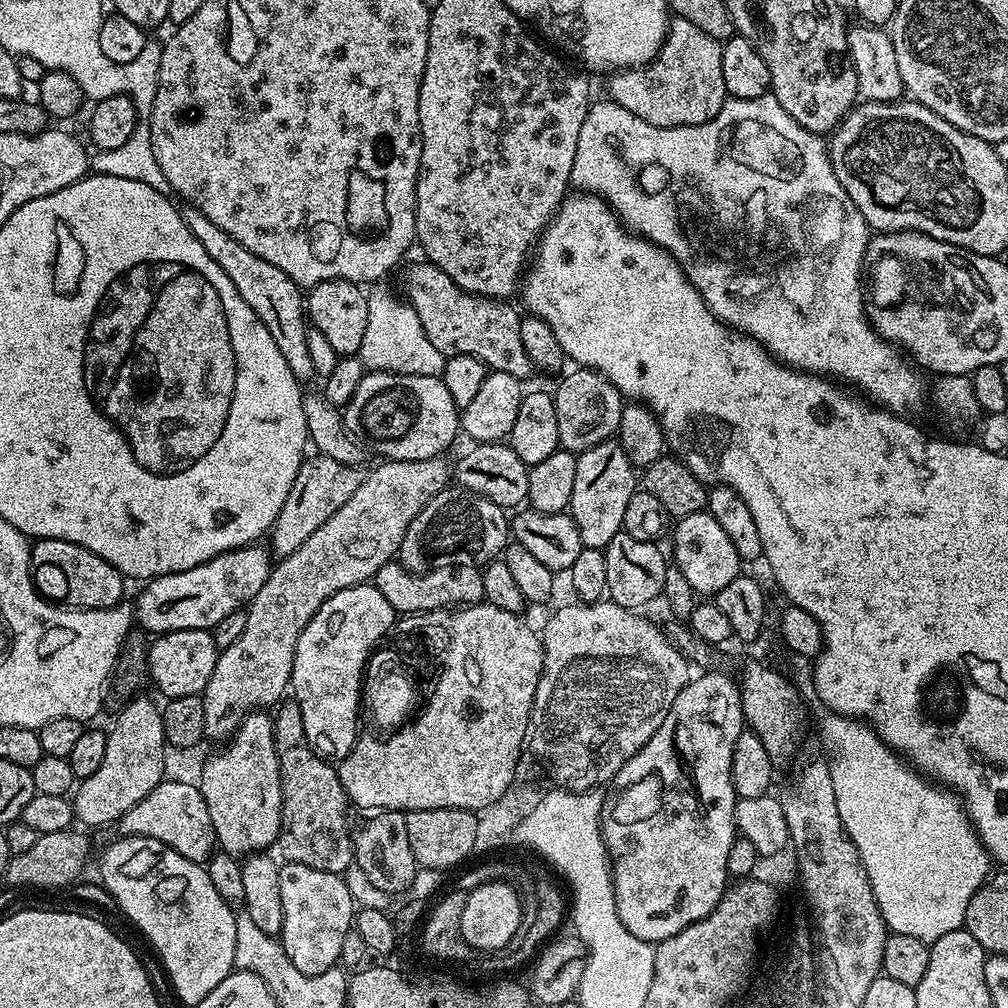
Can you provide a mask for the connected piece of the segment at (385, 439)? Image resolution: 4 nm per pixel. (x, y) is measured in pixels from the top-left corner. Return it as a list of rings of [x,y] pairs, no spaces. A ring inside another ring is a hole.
[[[371,370],[365,371],[358,390],[354,390],[354,398],[342,408],[344,429],[357,441],[372,444],[373,450],[384,460],[425,460],[447,453],[447,448],[456,440],[456,432],[458,436],[461,431],[460,414],[461,409],[457,408],[440,376]]]

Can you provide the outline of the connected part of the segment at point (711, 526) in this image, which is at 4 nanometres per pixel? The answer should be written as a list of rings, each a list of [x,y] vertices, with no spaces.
[[[707,510],[677,519],[670,532],[671,540],[672,552],[676,555],[673,556],[674,562],[686,576],[686,582],[690,582],[693,592],[715,593],[722,590],[722,586],[728,585],[734,577],[741,575],[742,561],[738,550],[732,548],[729,535],[723,532],[717,519]]]

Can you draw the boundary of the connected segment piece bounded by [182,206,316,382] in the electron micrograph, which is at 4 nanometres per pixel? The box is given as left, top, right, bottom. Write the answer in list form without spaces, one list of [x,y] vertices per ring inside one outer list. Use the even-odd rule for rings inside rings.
[[[185,207],[182,215],[194,238],[202,242],[206,254],[210,254],[210,258],[214,258],[214,262],[218,262],[218,266],[226,270],[238,294],[242,294],[242,298],[256,312],[256,316],[266,326],[266,330],[270,330],[270,338],[274,338],[274,346],[278,346],[282,358],[286,358],[286,366],[290,366],[297,380],[307,382],[308,379],[313,379],[316,371],[314,361],[310,358],[309,343],[306,342],[310,321],[306,315],[306,296],[300,285],[295,284],[290,274],[266,262],[266,258],[258,258],[258,254],[250,254],[250,250],[246,250],[242,242],[230,238],[226,230],[214,226],[214,222],[210,222],[210,218],[202,215],[197,208]]]

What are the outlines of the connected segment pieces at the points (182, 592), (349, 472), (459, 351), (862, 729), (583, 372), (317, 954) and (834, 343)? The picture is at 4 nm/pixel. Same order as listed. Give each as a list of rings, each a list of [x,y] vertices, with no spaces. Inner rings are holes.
[[[260,546],[235,548],[232,552],[215,556],[210,562],[202,562],[202,566],[152,577],[136,596],[135,623],[148,634],[199,628],[211,630],[226,618],[226,614],[234,614],[247,606],[254,594],[262,590],[262,582],[266,582],[272,572],[274,560],[269,549],[256,547]]]
[[[312,454],[301,464],[294,482],[290,486],[290,494],[286,494],[286,502],[278,514],[278,518],[273,522],[270,529],[272,544],[270,543],[270,552],[273,557],[283,558],[294,554],[326,518],[330,518],[346,502],[350,502],[350,494],[358,490],[362,479],[362,472],[359,467],[334,462],[334,458],[326,458],[319,454]]]
[[[427,262],[414,265],[404,284],[408,287],[407,303],[418,314],[422,330],[426,330],[426,338],[434,342],[434,350],[438,350],[446,358],[472,355],[491,371],[514,374],[514,378],[522,382],[527,381],[528,375],[533,375],[532,359],[522,346],[521,313],[515,312],[511,303],[464,292],[453,282],[450,274]]]
[[[828,712],[820,720],[820,732],[828,742],[829,750],[832,751],[829,772],[830,778],[833,779],[835,801],[838,804],[839,817],[842,818],[842,826],[845,827],[846,834],[853,840],[858,854],[861,855],[862,866],[865,867],[866,874],[870,878],[870,886],[874,890],[878,910],[882,914],[889,933],[910,934],[910,938],[931,942],[942,938],[942,934],[963,928],[966,906],[970,906],[970,898],[974,898],[974,894],[983,886],[984,881],[990,875],[990,867],[988,868],[990,857],[987,850],[984,849],[984,844],[977,836],[976,829],[973,828],[959,795],[921,775],[895,748],[882,740],[875,728],[869,726],[863,719],[839,716],[836,712]]]
[[[579,366],[571,370],[559,377],[560,385],[554,388],[554,411],[558,414],[560,448],[579,454],[617,435],[626,400],[600,372]]]
[[[285,863],[280,869],[282,882],[282,930],[279,941],[284,945],[286,954],[302,974],[322,974],[340,964],[342,944],[346,934],[354,928],[354,901],[346,886],[343,875],[326,870],[314,870],[310,866]]]
[[[771,94],[753,100],[729,98],[724,101],[722,110],[718,110],[718,114],[710,122],[681,128],[650,126],[650,122],[642,122],[642,118],[630,114],[630,110],[622,110],[622,106],[612,103],[607,98],[601,100],[601,104],[593,103],[589,107],[586,122],[582,122],[582,134],[578,134],[578,150],[574,154],[572,167],[572,184],[580,187],[577,189],[581,193],[602,197],[620,217],[620,222],[625,228],[669,252],[688,273],[688,280],[706,301],[708,309],[723,324],[757,340],[762,347],[767,348],[777,360],[787,364],[789,368],[813,374],[827,374],[845,385],[857,384],[861,388],[859,391],[869,401],[888,409],[889,412],[912,414],[908,412],[923,406],[924,398],[926,402],[926,390],[924,394],[924,380],[920,377],[921,369],[896,345],[882,339],[868,321],[866,292],[862,287],[862,280],[860,284],[860,259],[862,261],[865,259],[865,249],[870,243],[870,229],[862,218],[858,206],[854,206],[850,194],[842,190],[842,182],[838,182],[834,174],[829,145],[825,141],[823,144],[820,141],[823,139],[817,133],[798,126],[798,122],[794,122],[794,118],[790,118],[790,114],[782,110],[780,103]],[[700,244],[705,244],[716,256],[700,256]]]

